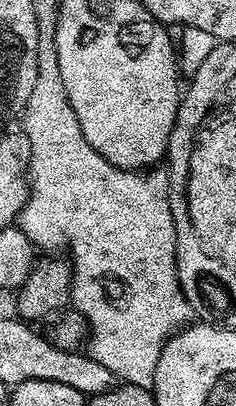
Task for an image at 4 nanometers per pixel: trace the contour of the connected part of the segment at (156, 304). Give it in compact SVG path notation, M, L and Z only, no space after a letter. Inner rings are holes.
M39 16L36 87L32 87L32 95L22 112L22 126L30 144L28 195L34 199L30 209L23 207L26 221L50 221L54 225L52 246L70 245L74 270L72 305L84 315L88 326L88 356L96 359L96 363L104 363L119 382L153 390L160 351L166 340L191 320L192 309L178 285L178 244L170 206L170 174L162 167L145 171L116 167L84 139L76 111L68 103L64 79L60 79L54 38L57 26L53 16Z

